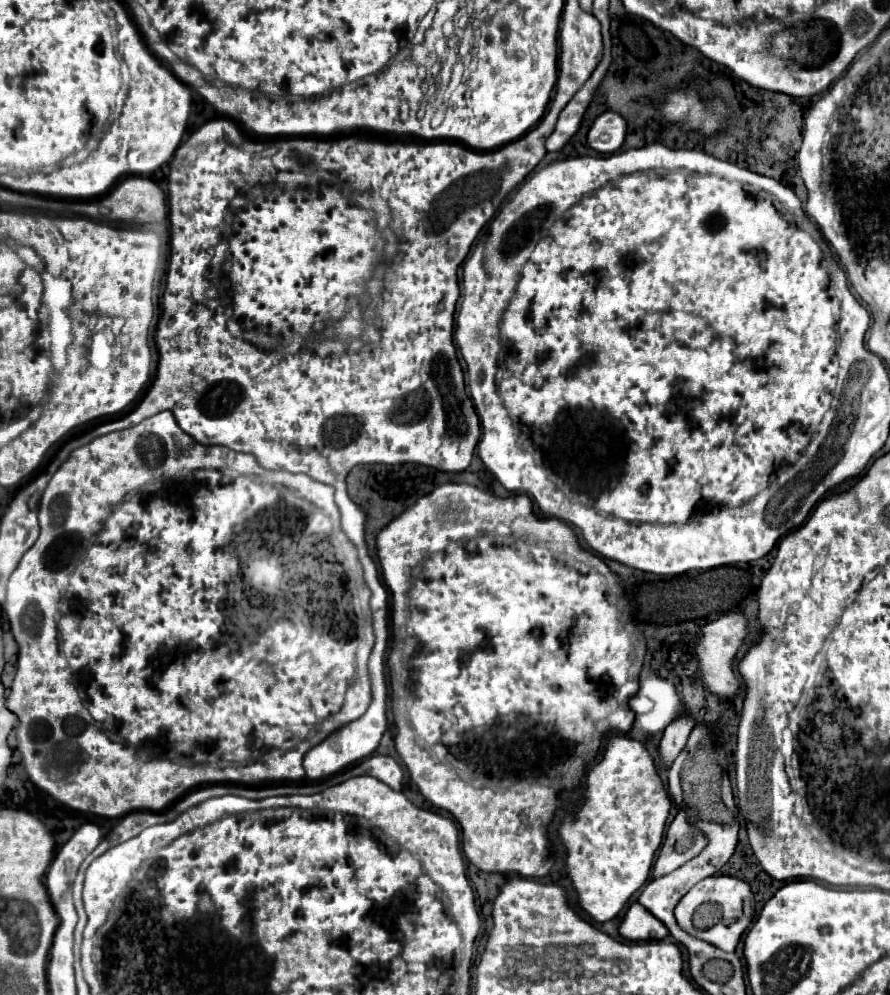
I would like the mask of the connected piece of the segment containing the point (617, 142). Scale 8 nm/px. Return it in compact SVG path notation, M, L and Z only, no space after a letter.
M616 112L600 114L586 134L588 146L600 154L612 154L620 150L624 138L626 138L626 120Z

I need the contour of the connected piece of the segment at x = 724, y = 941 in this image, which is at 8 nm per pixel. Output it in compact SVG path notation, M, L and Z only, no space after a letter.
M710 876L698 882L694 888L690 888L684 894L684 898L680 898L680 902L674 908L674 918L678 926L690 936L706 940L708 944L724 952L734 952L742 932L750 926L754 918L754 896L744 880L732 876Z

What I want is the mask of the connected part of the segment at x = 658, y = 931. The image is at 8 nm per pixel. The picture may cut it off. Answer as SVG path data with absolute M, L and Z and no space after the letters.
M634 902L628 908L628 912L620 924L620 936L626 940L634 940L634 942L662 940L668 936L668 930L642 904Z

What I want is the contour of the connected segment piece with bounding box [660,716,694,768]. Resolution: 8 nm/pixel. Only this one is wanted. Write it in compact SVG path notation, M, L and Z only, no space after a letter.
M682 716L680 720L674 720L666 730L660 740L660 760L666 768L672 766L676 756L684 750L686 740L694 728L694 722L688 716Z

